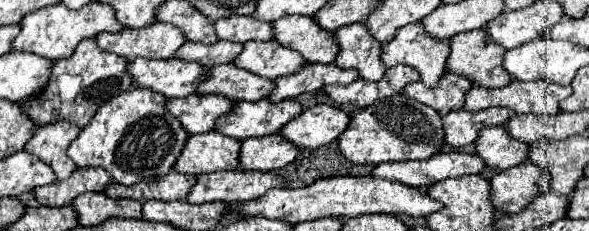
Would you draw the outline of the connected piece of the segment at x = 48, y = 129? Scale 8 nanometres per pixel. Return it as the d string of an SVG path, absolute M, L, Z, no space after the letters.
M57 121L37 127L33 139L25 145L25 151L37 155L41 161L53 167L59 179L67 179L77 165L67 157L71 141L79 135L79 127L67 121Z

